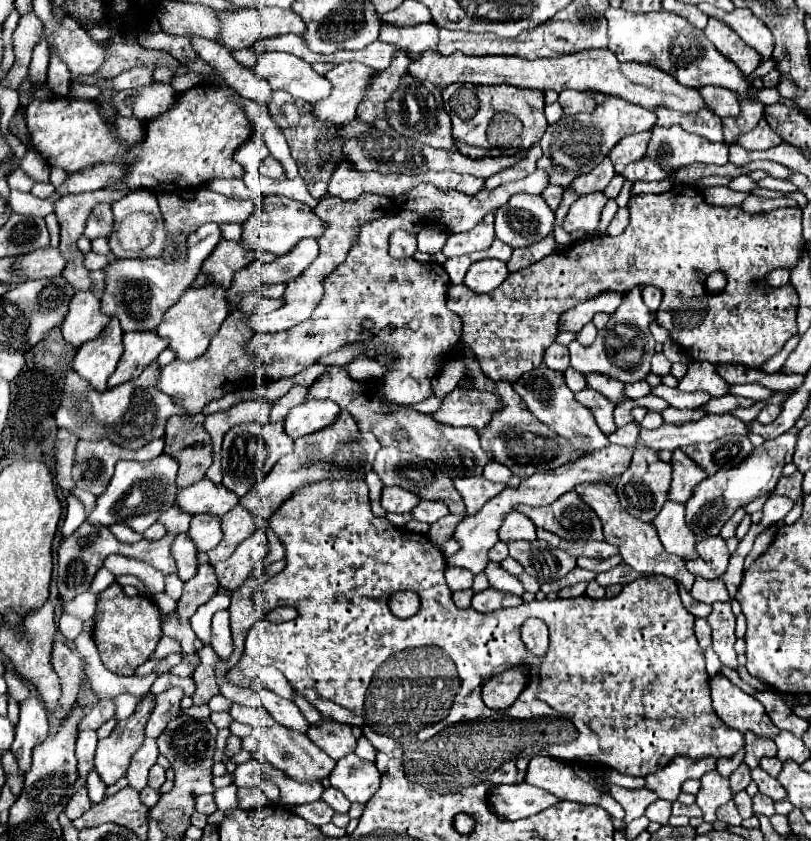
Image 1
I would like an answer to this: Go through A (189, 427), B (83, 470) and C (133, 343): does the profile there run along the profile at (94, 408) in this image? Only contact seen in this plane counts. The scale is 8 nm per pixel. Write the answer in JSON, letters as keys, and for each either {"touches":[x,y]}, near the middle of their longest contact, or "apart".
{"A":{"touches":[167,422]},"B":{"touches":[119,444]},"C":{"touches":[133,379]}}

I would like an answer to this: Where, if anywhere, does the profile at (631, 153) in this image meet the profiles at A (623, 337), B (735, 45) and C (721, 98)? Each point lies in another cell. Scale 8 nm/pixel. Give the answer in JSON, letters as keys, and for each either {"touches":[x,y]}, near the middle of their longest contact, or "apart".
{"A":"apart","B":"apart","C":"apart"}

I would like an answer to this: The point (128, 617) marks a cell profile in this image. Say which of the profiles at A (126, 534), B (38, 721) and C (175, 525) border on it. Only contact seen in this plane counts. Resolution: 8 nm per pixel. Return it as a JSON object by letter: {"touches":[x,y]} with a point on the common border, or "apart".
{"A":"apart","B":"apart","C":"apart"}

